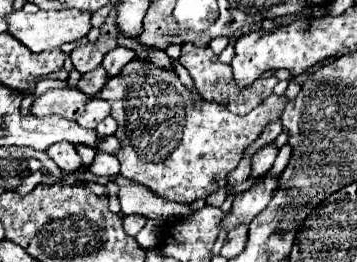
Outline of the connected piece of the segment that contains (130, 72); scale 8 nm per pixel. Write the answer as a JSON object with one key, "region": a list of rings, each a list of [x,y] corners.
{"region":[[[131,60],[129,64],[125,64],[121,74],[109,78],[99,96],[111,104],[111,116],[117,120],[115,136],[123,144],[123,150],[117,156],[121,162],[121,176],[145,184],[165,200],[183,204],[189,204],[197,198],[207,198],[217,188],[225,186],[227,174],[237,168],[243,150],[267,128],[267,124],[275,122],[281,116],[287,104],[285,94],[271,94],[247,116],[237,116],[223,104],[209,102],[197,92],[189,92],[173,70],[155,66],[153,62],[145,64],[143,60]]]}

